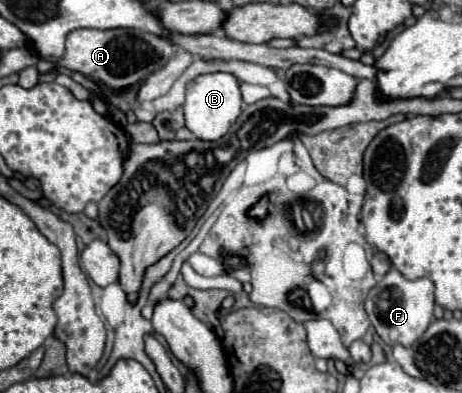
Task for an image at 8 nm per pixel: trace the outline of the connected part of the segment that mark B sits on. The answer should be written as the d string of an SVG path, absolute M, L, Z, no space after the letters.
M212 72L212 74L200 74L186 86L186 102L184 102L184 118L186 128L198 138L198 140L220 140L232 122L240 116L244 102L240 94L240 82L234 74L228 72Z

